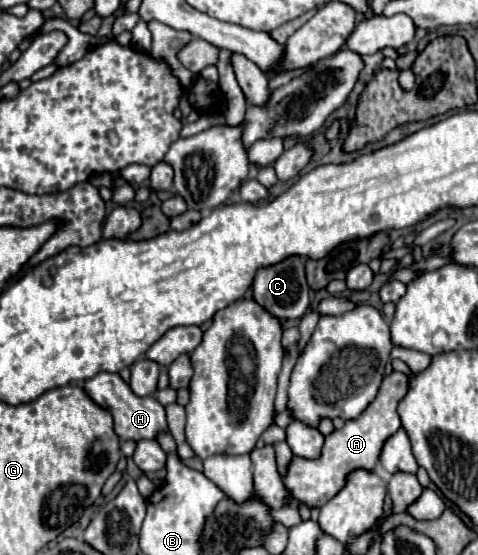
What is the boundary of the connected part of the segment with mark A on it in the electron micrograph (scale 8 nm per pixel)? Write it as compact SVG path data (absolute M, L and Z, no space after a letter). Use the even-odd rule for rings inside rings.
M391 372L383 378L381 390L377 398L363 410L363 414L355 420L347 420L341 430L333 430L329 436L325 436L325 444L321 448L321 458L297 458L293 456L287 472L283 474L283 484L291 498L295 498L297 506L309 506L309 508L321 508L325 502L329 502L343 486L349 472L357 468L373 470L377 466L377 458L381 452L383 442L401 426L401 420L397 416L397 402L407 392L407 378L401 372Z

